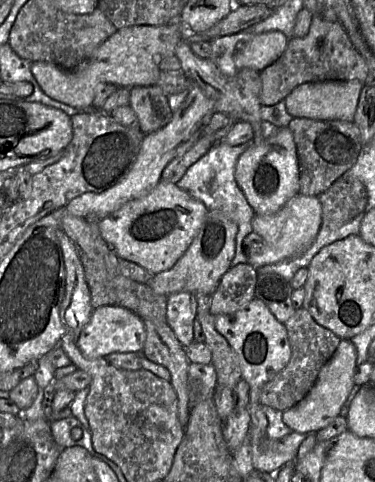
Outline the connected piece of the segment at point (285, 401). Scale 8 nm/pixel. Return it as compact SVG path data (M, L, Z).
M296 309L284 323L291 348L287 365L262 388L260 403L273 409L285 411L299 403L314 385L322 366L332 357L341 339L331 330L318 324L309 312Z

